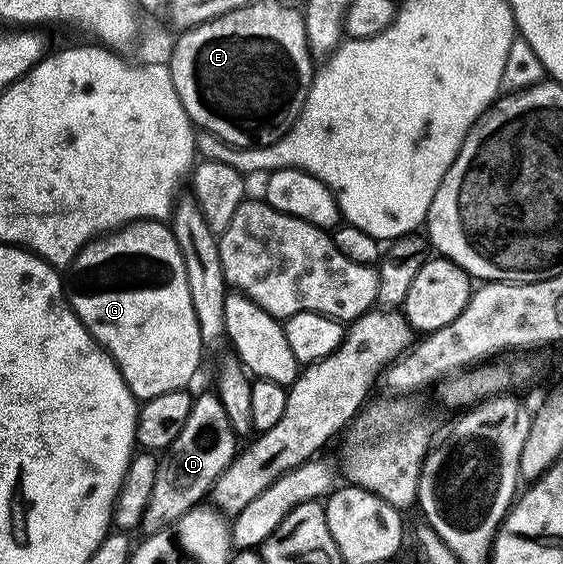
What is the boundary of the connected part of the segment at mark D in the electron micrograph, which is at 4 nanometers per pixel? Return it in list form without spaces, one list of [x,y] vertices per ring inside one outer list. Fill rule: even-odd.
[[[210,392],[202,396],[200,394],[194,401],[192,413],[184,424],[184,430],[159,459],[156,485],[142,517],[141,533],[145,537],[150,537],[163,529],[168,529],[189,511],[201,505],[239,452],[240,439],[232,428],[227,410],[217,393]]]

